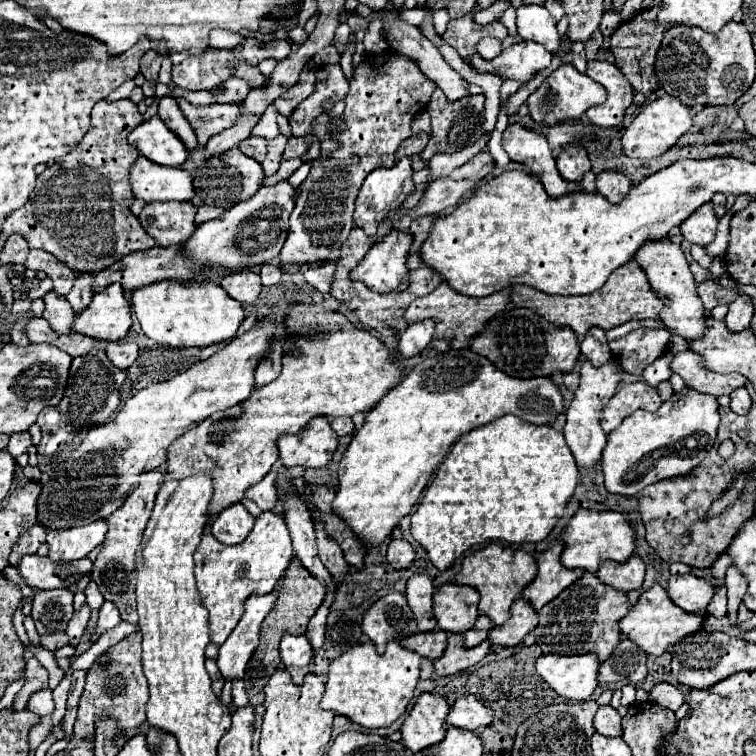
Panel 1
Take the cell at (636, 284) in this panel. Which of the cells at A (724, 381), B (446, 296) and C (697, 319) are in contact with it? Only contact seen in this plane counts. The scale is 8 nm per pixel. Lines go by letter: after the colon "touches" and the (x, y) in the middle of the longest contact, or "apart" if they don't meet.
A: apart
B: touches (509, 295)
C: touches (650, 286)

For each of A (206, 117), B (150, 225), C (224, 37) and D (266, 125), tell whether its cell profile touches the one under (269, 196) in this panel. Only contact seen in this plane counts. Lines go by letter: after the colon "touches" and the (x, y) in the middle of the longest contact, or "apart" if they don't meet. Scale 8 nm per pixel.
A: apart
B: touches (191, 234)
C: apart
D: apart

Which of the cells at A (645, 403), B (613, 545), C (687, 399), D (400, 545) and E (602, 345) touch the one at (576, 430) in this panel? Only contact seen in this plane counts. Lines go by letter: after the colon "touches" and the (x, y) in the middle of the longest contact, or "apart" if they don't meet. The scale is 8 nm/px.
A: touches (604, 407)
B: apart
C: touches (602, 449)
D: apart
E: touches (593, 364)

